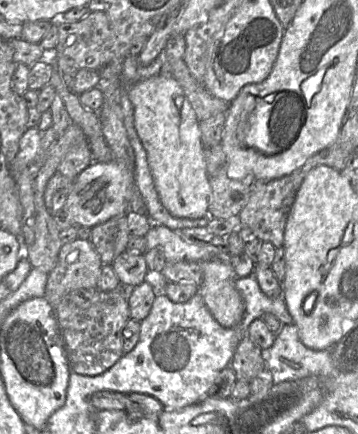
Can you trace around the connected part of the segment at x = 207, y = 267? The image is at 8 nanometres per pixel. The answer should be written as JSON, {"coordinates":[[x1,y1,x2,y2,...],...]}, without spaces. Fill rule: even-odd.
{"coordinates":[[208,260,198,262,202,266,203,280,200,293,206,307,216,321,225,327,237,327,243,319,245,304,239,291,235,287,237,274,228,260]]}

